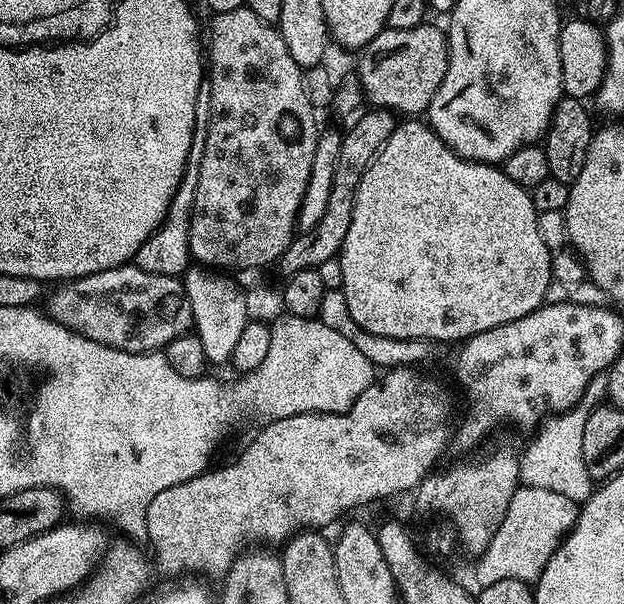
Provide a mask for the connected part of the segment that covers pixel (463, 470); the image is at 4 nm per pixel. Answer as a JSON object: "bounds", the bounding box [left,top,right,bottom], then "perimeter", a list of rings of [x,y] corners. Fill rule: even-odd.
{"bounds":[415,446,521,556],"perimeter":[[[501,446],[491,451],[486,458],[469,458],[466,462],[457,462],[446,470],[440,470],[430,473],[417,487],[415,497],[418,504],[437,514],[449,514],[460,549],[462,546],[473,556],[485,554],[521,481],[518,451],[513,451],[509,446]]]}

